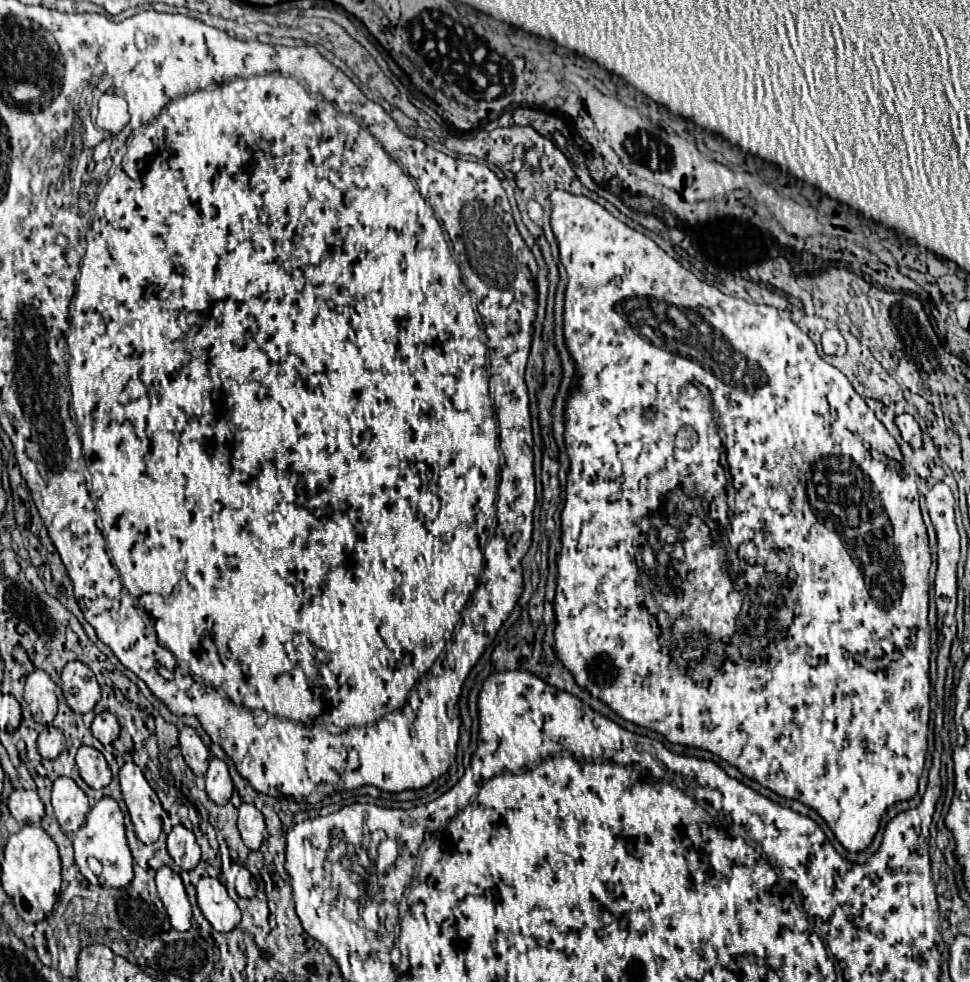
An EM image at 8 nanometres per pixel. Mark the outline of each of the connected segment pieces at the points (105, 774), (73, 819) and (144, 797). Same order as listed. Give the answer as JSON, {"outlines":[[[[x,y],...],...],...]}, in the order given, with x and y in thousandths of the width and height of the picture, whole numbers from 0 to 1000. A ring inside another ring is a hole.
{"outlines":[[[[84,759],[77,773],[79,773],[81,789],[94,803],[106,803],[114,797],[114,783],[108,771],[98,761]]],[[[61,791],[55,797],[53,818],[59,836],[67,848],[79,846],[92,828],[92,814],[88,805],[81,803],[73,791]]],[[[129,777],[123,785],[125,805],[129,820],[133,824],[139,848],[147,858],[160,858],[166,848],[166,830],[164,830],[164,812],[152,797],[147,785],[139,777]]]]}

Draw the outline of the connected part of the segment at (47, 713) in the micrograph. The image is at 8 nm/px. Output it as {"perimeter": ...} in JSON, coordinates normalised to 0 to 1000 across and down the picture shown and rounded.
{"perimeter":[[[34,683],[28,687],[26,696],[26,714],[32,720],[34,732],[38,736],[51,738],[59,728],[59,708],[57,708],[57,696],[46,683]]]}

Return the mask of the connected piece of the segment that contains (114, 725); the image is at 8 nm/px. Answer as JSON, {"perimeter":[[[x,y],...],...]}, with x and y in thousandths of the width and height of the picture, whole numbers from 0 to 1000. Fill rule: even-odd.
{"perimeter":[[[106,724],[106,726],[98,728],[96,738],[94,738],[94,744],[96,744],[96,748],[98,748],[106,759],[112,759],[112,757],[116,757],[116,755],[123,751],[123,736],[121,736],[119,728]]]}

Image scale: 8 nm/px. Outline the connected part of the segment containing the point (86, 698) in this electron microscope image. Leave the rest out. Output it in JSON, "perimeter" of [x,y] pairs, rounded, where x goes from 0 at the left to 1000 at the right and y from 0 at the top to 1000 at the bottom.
{"perimeter":[[[84,673],[69,675],[63,693],[65,693],[63,702],[67,714],[77,726],[92,726],[98,720],[98,716],[104,712],[104,700],[96,683]]]}

